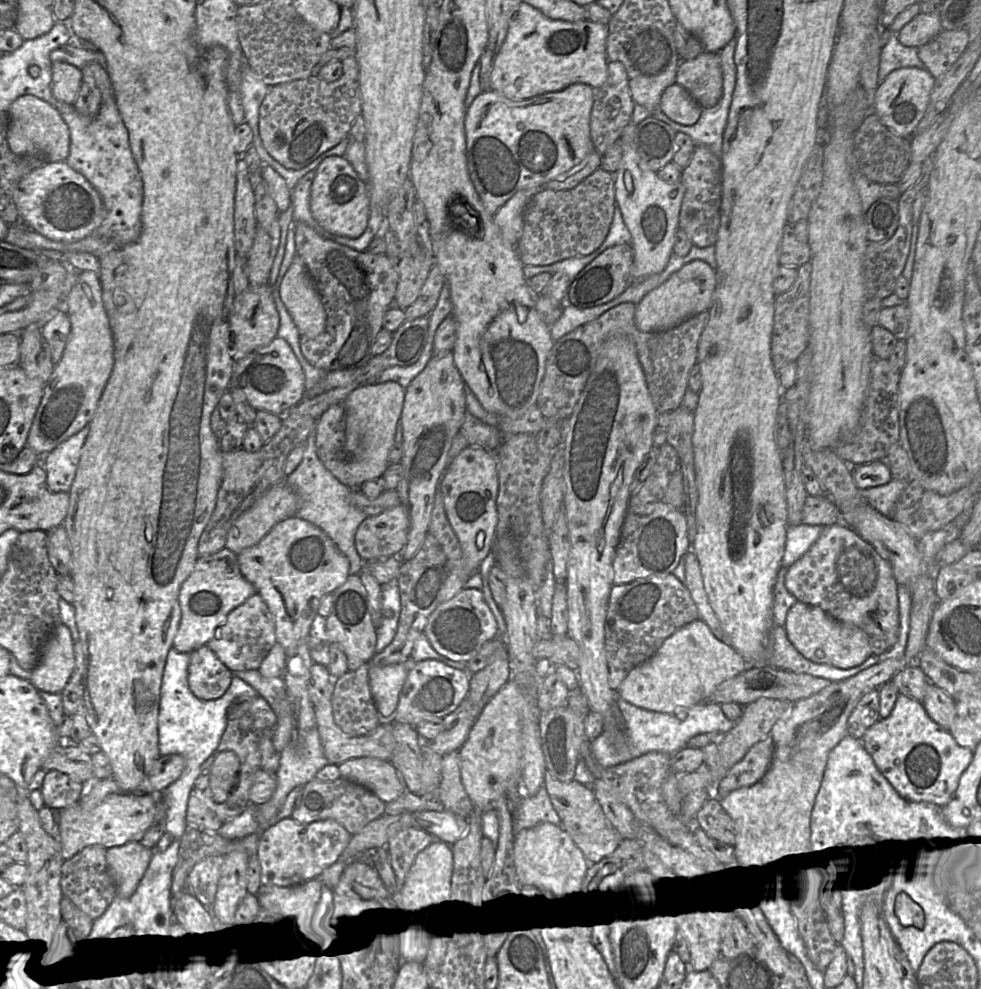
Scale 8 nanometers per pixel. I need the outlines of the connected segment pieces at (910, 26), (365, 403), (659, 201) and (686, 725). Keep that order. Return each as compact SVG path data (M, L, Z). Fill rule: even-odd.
M919 13L898 33L900 43L919 48L933 40L942 31L939 15Z
M387 381L363 385L344 400L346 447L351 454L349 475L356 487L382 477L388 467L388 456L395 443L397 423L401 418L406 390L397 382Z
M630 121L623 129L618 142L622 149L620 165L614 176L615 203L619 206L624 223L631 234L631 246L633 248L634 259L632 266L632 280L642 280L654 274L661 273L668 264L673 253L674 237L679 228L679 213L684 196L684 186L681 181L668 183L662 180L657 172L647 168L641 161L634 143L635 124Z
M619 696L617 697L617 702L625 722L626 744L619 745L618 743L614 743L612 739L612 731L608 732L606 730L604 730L597 739L591 742L591 750L594 758L604 767L613 767L650 752L662 752L673 755L675 752L685 747L691 738L700 734L712 732L720 732L725 734L731 730L737 722L727 719L722 711L721 705L713 702L701 702L690 707L678 708L672 713L662 713L642 709L623 700Z

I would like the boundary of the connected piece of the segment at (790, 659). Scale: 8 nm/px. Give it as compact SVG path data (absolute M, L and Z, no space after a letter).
M774 625L770 632L770 646L767 648L766 662L758 665L767 665L796 673L805 673L811 676L828 679L831 682L852 677L861 671L883 662L880 655L871 655L862 664L841 669L827 664L817 664L801 655L789 641L785 628Z

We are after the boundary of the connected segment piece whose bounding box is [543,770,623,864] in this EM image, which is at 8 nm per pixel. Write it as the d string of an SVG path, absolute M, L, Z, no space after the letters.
M546 770L543 787L547 790L550 801L561 819L562 827L591 864L600 862L618 848L623 838L606 819L591 786L575 780L561 782Z

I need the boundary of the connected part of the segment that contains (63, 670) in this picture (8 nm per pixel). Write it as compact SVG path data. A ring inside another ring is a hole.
M61 622L43 645L29 681L38 691L61 693L74 669L75 653L71 631Z

